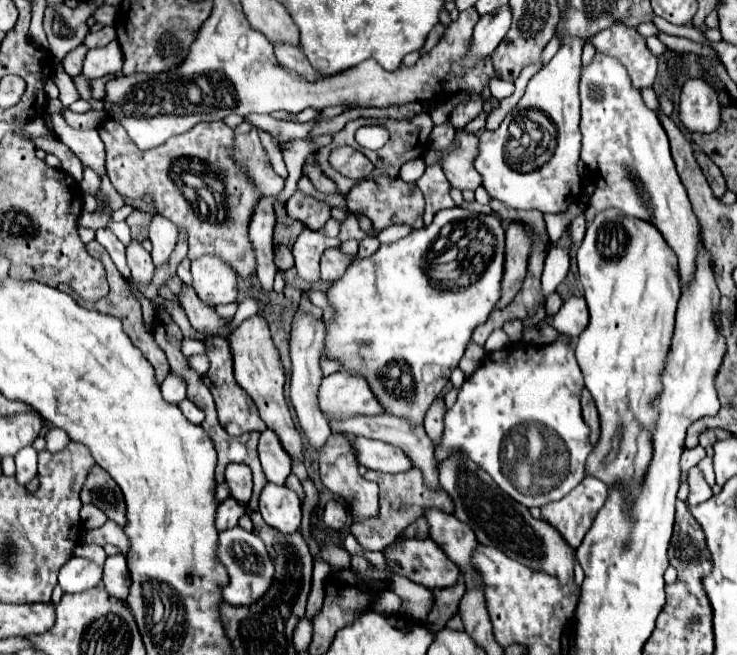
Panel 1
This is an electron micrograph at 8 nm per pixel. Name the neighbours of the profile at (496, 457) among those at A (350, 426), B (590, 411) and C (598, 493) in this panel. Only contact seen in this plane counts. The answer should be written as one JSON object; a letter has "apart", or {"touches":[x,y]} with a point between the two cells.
{"A":{"touches":[433,456]},"B":{"touches":[583,418]},"C":{"touches":[565,495]}}

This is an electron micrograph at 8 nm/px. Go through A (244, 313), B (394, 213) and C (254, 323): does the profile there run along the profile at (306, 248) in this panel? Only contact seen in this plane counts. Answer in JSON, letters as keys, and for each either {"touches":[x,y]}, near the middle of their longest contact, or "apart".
{"A":"apart","B":"apart","C":"apart"}

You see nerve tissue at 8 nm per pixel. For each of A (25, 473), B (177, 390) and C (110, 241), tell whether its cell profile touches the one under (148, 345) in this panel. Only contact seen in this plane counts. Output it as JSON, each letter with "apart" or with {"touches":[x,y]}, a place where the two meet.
{"A":"apart","B":{"touches":[164,376]},"C":{"touches":[111,259]}}

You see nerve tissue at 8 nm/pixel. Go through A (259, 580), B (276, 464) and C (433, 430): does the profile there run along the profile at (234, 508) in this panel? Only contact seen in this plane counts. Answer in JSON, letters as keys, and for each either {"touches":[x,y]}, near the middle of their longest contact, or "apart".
{"A":{"touches":[228,528]},"B":"apart","C":"apart"}

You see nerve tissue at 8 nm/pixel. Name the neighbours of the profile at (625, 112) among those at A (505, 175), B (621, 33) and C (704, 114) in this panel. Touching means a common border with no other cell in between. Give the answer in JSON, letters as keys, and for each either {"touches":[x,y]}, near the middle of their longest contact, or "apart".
{"A":{"touches":[580,112]},"B":{"touches":[622,67]},"C":"apart"}

